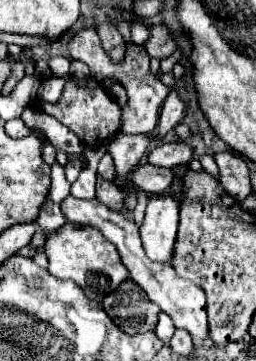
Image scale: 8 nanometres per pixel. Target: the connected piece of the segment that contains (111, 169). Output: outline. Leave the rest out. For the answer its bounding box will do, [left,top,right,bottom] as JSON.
[97,152,115,182]

